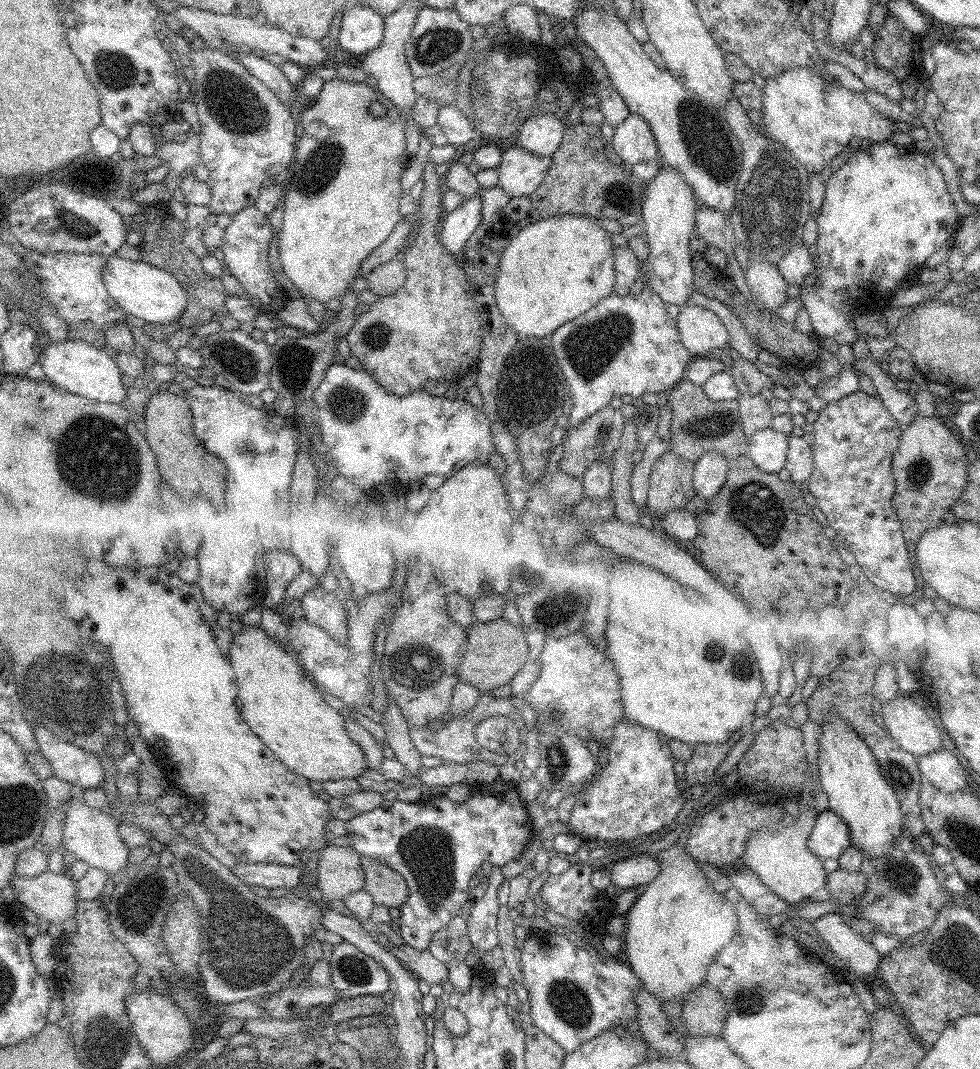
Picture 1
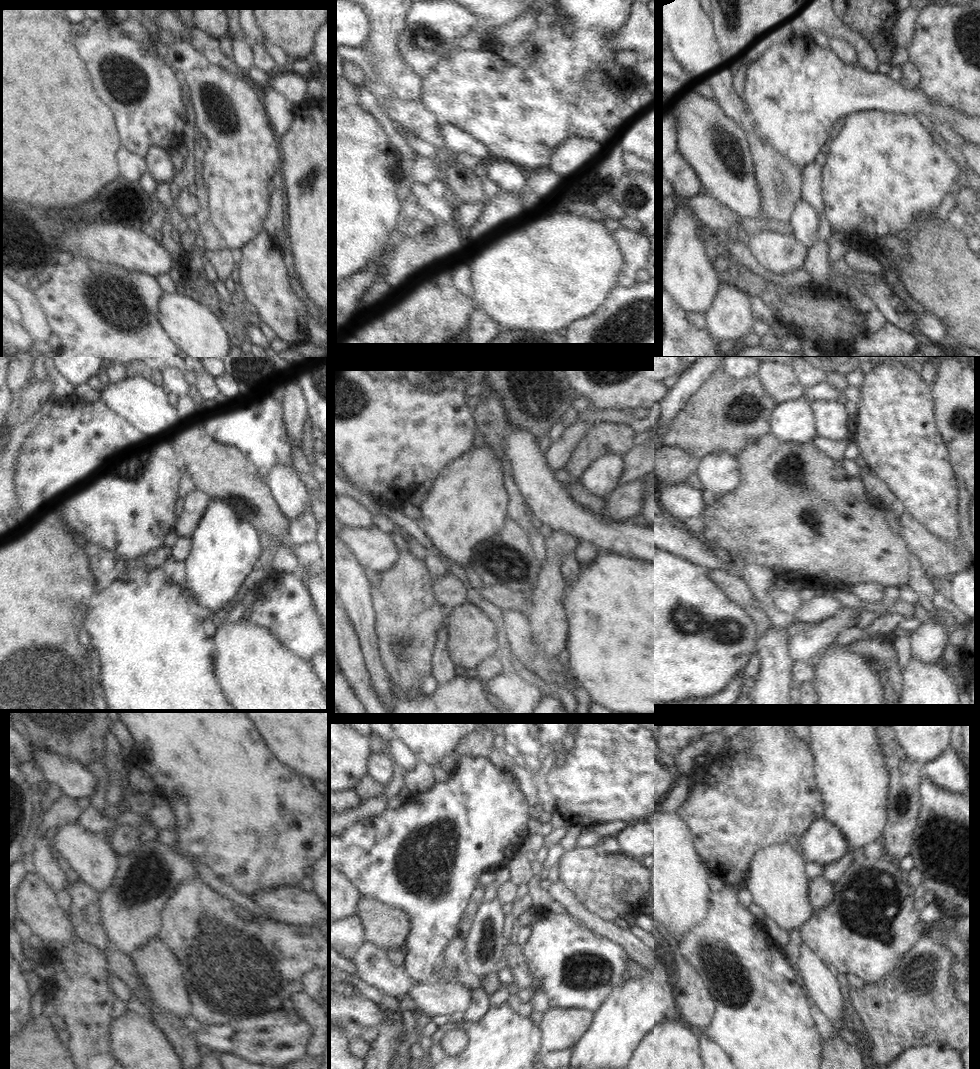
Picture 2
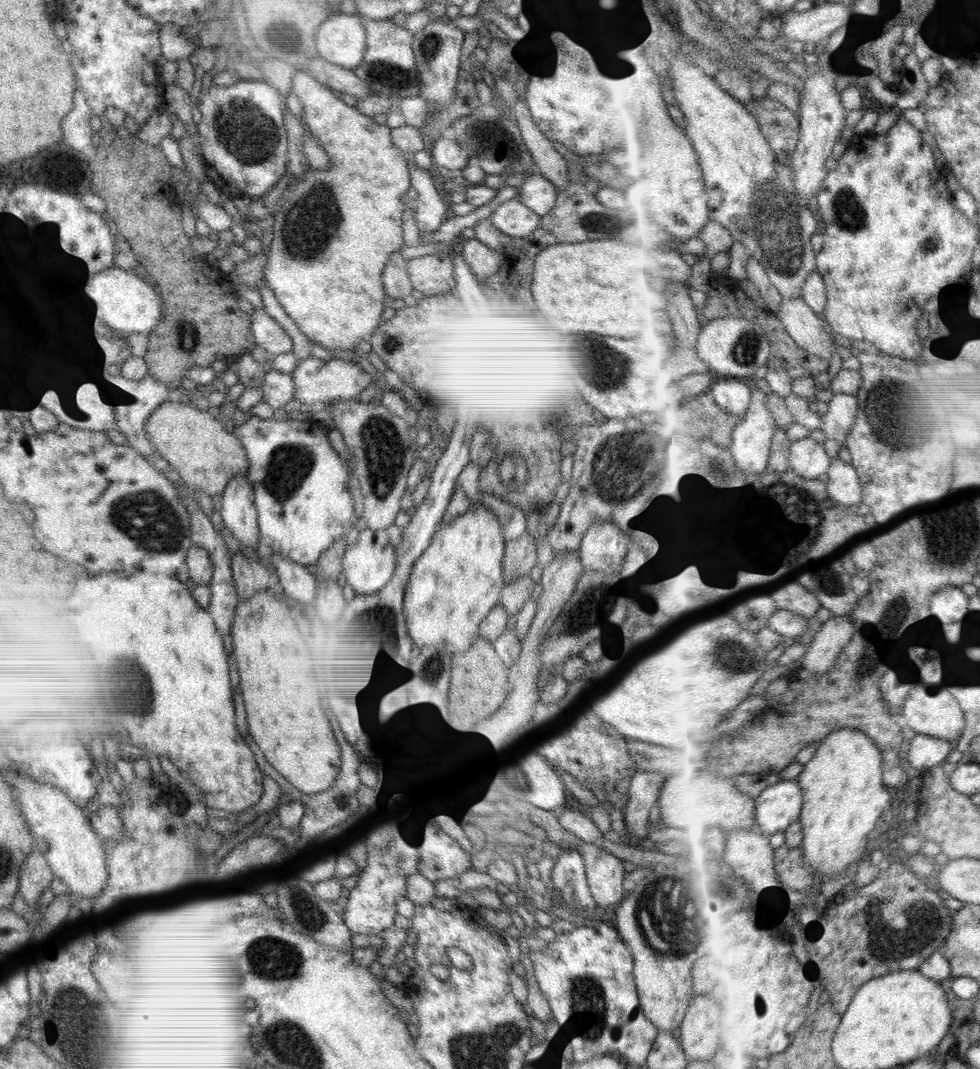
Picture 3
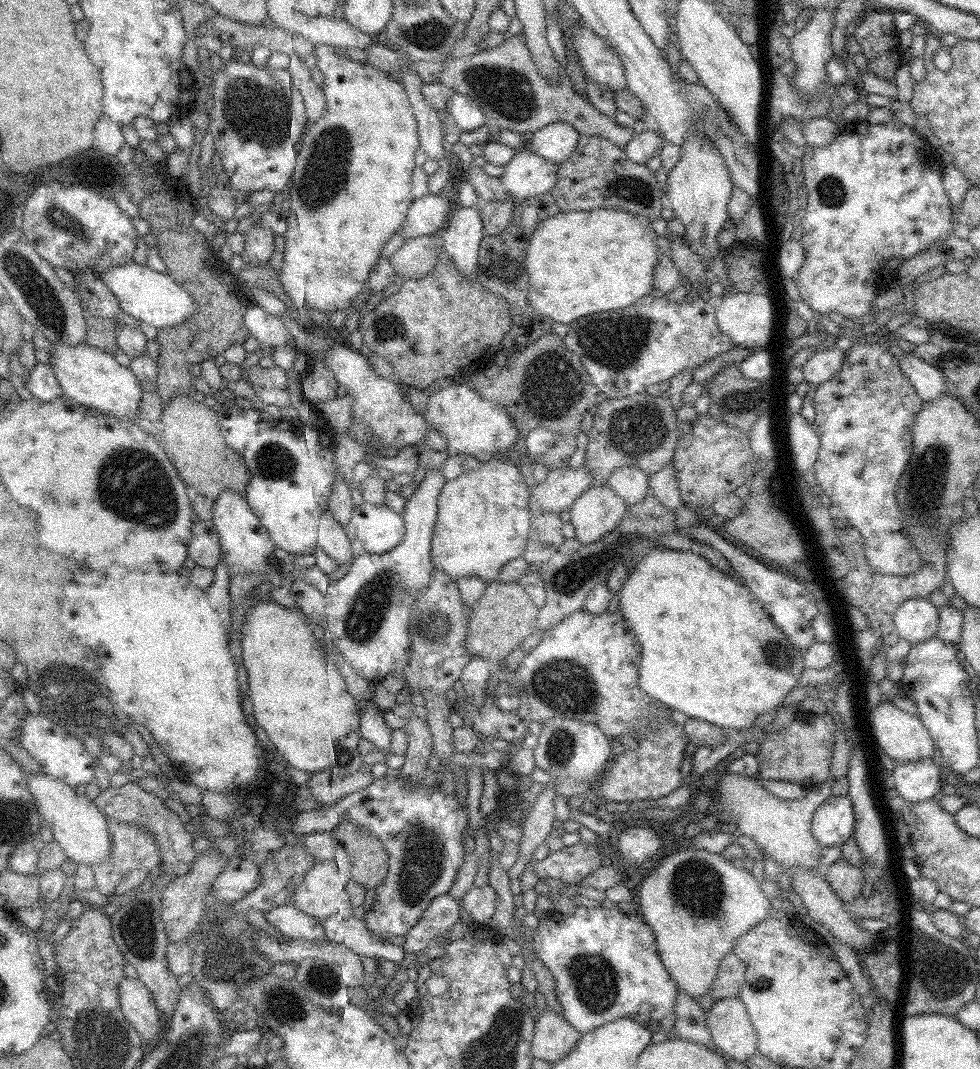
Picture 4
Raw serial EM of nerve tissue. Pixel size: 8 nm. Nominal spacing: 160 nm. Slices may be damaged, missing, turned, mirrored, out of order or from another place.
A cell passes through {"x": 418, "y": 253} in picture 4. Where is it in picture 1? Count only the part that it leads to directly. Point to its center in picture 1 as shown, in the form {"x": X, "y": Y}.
{"x": 388, "y": 278}

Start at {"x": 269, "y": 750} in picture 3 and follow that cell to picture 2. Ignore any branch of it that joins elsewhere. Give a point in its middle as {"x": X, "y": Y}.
{"x": 280, "y": 697}

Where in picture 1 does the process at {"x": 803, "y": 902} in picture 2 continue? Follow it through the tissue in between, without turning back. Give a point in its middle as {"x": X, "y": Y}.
{"x": 780, "y": 857}

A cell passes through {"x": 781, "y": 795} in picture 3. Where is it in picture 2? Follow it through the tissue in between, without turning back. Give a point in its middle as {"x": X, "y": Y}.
{"x": 822, "y": 843}

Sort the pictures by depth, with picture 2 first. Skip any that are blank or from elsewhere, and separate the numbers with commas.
2, 1, 4, 3

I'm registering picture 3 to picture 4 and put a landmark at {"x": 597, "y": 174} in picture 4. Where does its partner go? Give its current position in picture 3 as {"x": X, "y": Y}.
{"x": 583, "y": 215}

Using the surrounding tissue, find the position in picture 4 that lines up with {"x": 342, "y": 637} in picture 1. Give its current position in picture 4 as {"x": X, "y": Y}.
{"x": 363, "y": 600}

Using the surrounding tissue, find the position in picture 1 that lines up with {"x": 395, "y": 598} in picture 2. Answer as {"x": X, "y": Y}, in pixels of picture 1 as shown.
{"x": 405, "y": 621}

